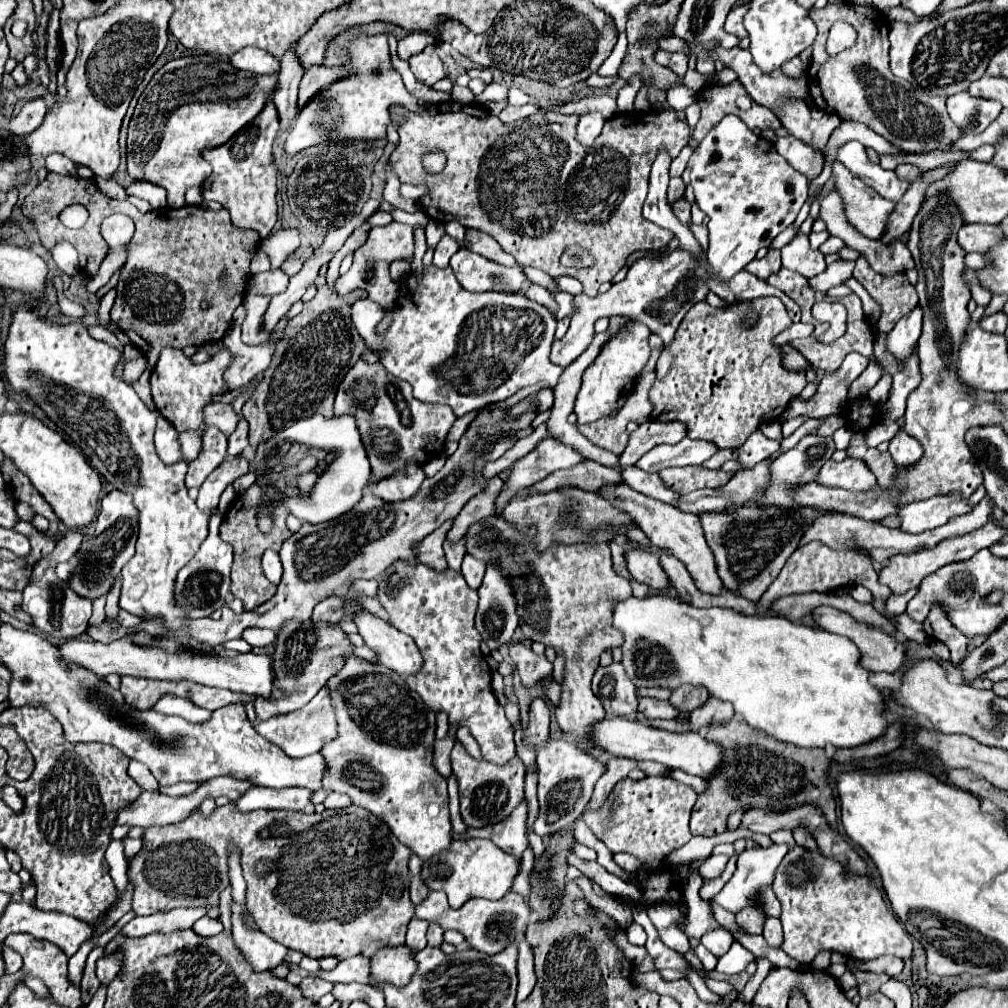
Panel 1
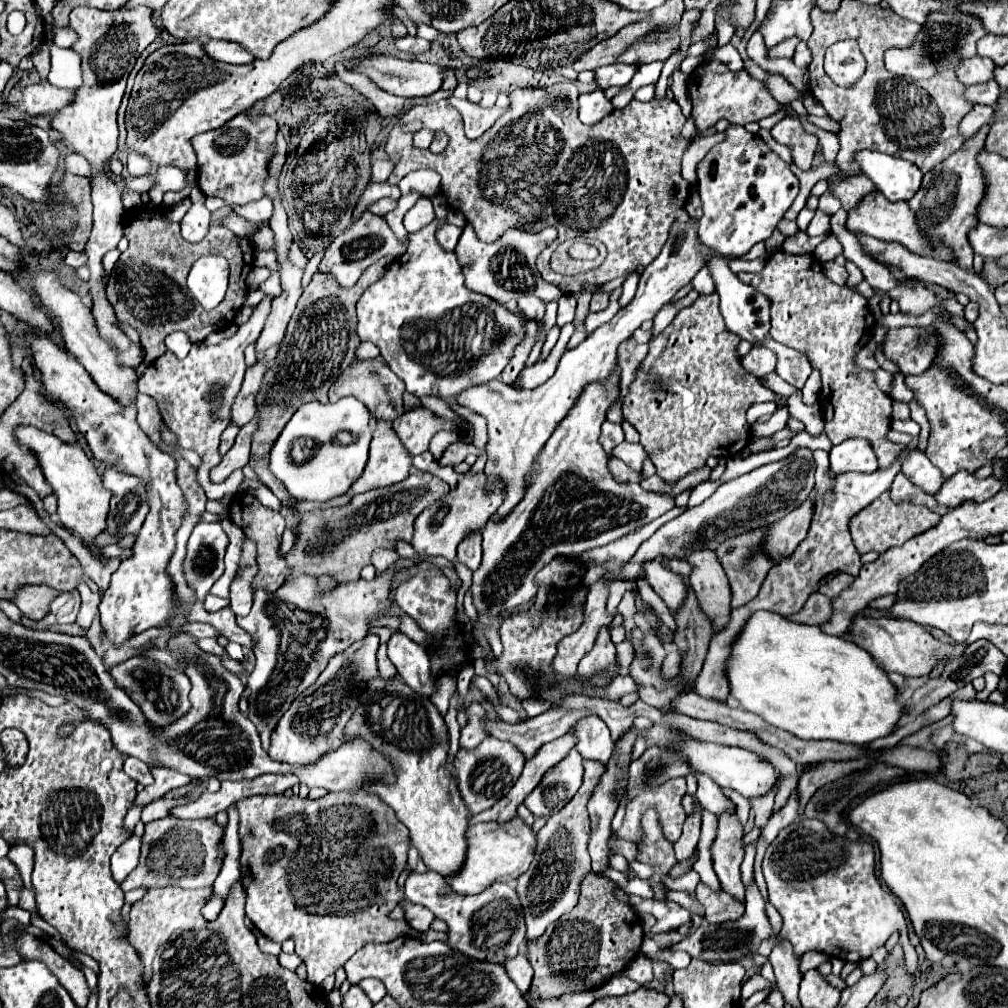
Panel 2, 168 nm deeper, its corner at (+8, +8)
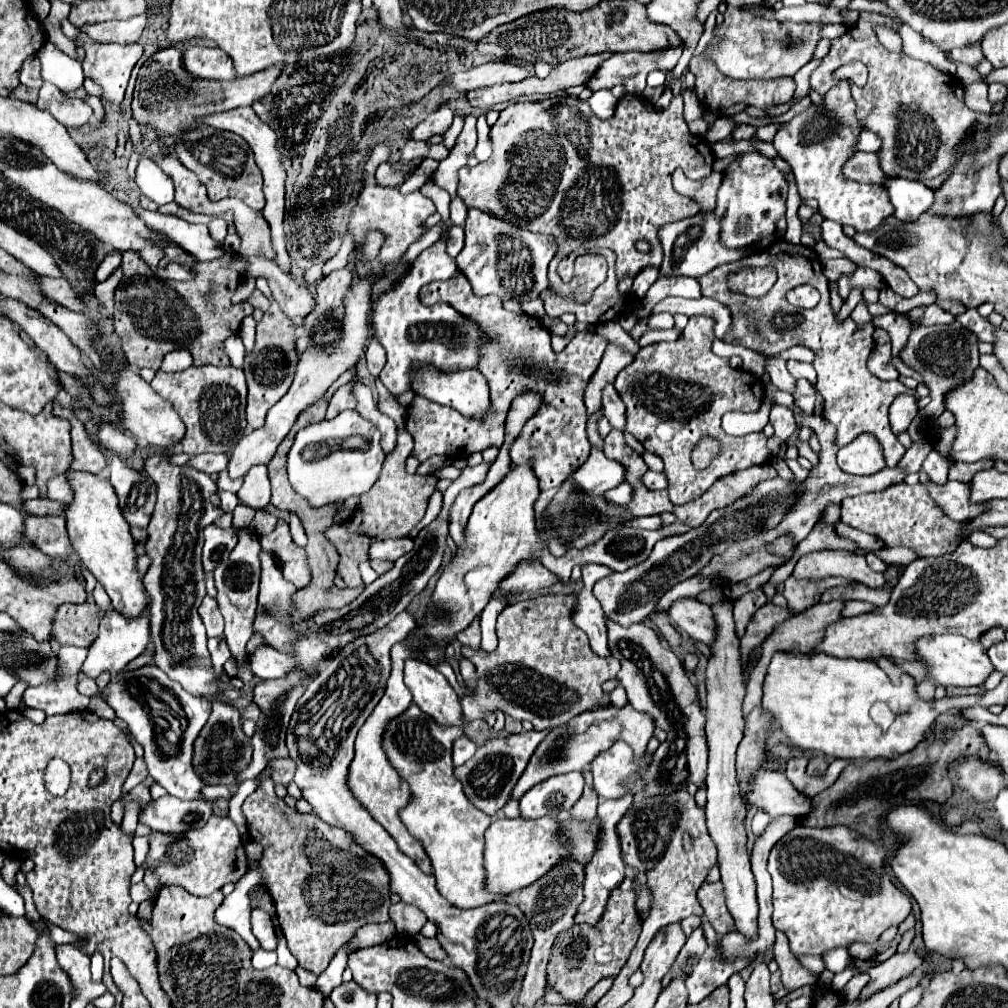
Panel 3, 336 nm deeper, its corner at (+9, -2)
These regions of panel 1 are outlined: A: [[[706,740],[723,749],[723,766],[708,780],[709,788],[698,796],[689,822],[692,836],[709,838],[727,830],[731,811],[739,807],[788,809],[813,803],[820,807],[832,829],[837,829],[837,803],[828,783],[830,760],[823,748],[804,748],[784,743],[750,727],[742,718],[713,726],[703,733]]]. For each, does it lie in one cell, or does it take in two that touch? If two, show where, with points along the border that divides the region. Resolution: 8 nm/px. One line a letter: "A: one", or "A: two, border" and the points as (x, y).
A: one

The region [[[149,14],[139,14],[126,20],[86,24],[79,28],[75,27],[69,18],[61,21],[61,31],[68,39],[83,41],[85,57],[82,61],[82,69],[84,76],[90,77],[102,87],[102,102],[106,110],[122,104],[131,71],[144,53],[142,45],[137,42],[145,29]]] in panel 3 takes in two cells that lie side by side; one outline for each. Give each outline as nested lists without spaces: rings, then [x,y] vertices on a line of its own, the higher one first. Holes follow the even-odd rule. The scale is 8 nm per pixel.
[[[139,14],[132,19],[126,20],[86,24],[78,29],[80,33],[84,33],[92,41],[100,44],[130,45],[137,43],[140,39],[139,37],[141,37],[150,17],[149,14]]]
[[[69,18],[61,21],[60,28],[68,39],[83,41],[82,46],[85,49],[85,57],[82,61],[82,69],[84,71],[84,76],[90,77],[92,81],[102,87],[102,102],[104,108],[109,110],[113,106],[121,105],[127,89],[127,84],[129,83],[131,71],[144,53],[142,45],[138,43],[130,45],[97,43],[96,41],[92,41],[92,39],[87,37],[84,33],[80,33],[78,27],[75,27]]]

